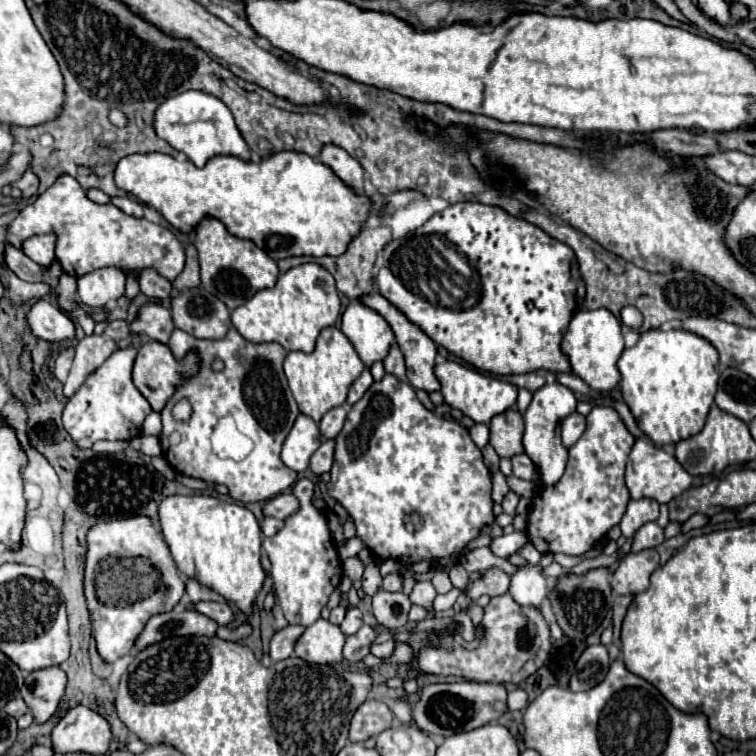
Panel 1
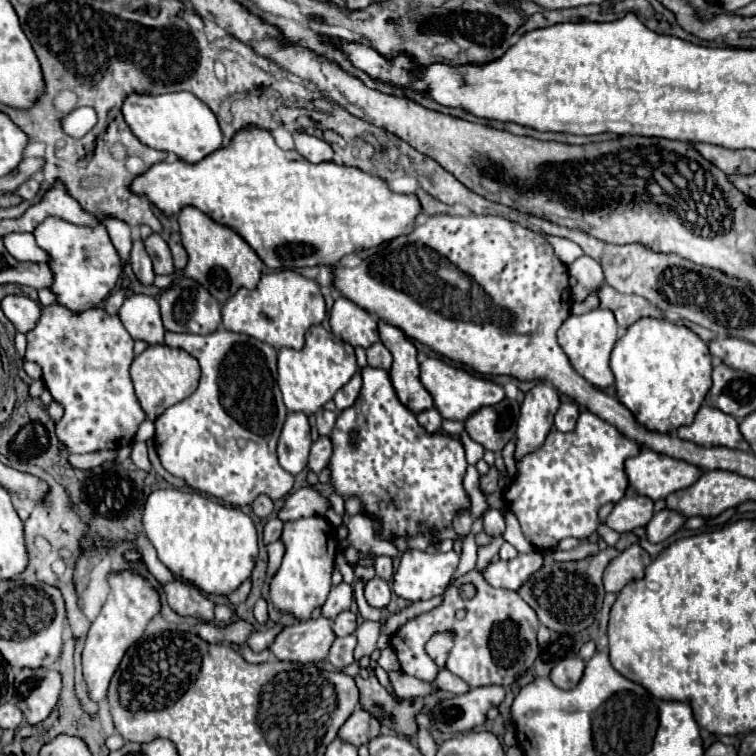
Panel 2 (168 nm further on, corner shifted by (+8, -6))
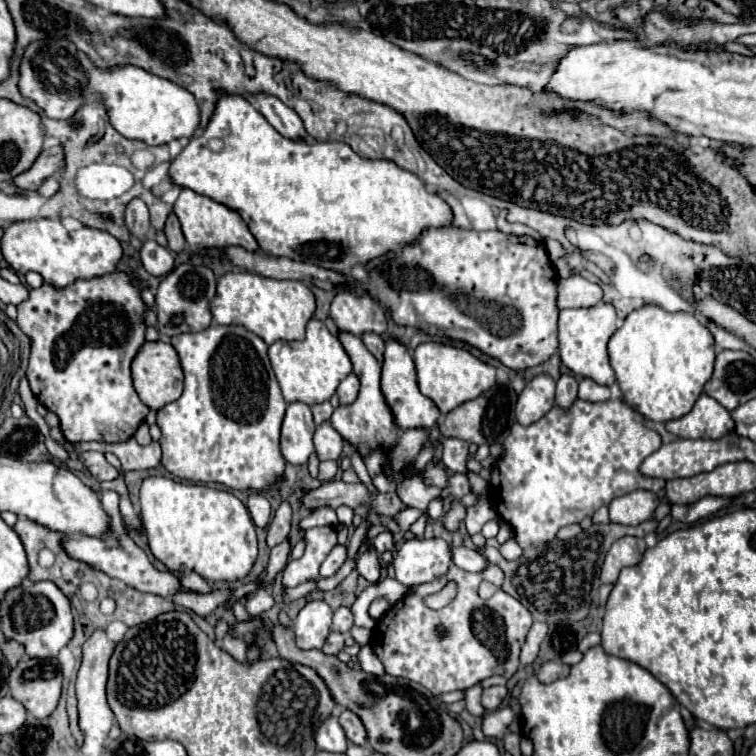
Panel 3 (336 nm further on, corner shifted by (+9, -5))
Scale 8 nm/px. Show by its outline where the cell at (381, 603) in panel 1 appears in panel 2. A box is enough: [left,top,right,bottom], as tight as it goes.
[366,577,390,609]

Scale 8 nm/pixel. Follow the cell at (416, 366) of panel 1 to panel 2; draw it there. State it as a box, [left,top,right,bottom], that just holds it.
[380,321,434,413]

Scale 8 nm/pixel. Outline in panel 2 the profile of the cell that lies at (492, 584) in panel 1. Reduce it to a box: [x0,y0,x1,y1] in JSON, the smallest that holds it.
[478,537,504,567]

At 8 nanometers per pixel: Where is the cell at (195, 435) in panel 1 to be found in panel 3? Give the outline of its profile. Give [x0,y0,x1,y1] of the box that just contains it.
[157,324,285,490]

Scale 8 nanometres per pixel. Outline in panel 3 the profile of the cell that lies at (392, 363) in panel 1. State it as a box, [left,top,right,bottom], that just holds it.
[361,334,385,362]

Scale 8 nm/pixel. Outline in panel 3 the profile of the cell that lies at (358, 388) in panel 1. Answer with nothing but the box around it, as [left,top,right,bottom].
[337,374,359,404]

